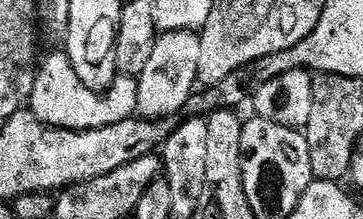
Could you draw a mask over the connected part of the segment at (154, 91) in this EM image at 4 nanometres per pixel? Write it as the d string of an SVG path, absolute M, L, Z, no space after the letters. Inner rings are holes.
M182 29L181 31L173 31L172 33L159 33L155 39L155 46L153 47L153 55L149 58L149 64L145 67L145 71L141 71L141 75L137 78L139 86L137 87L137 105L136 110L138 116L143 119L171 119L176 115L174 113L182 114L187 107L187 101L192 93L196 92L197 82L199 81L199 64L201 63L201 36L198 32L190 29Z

